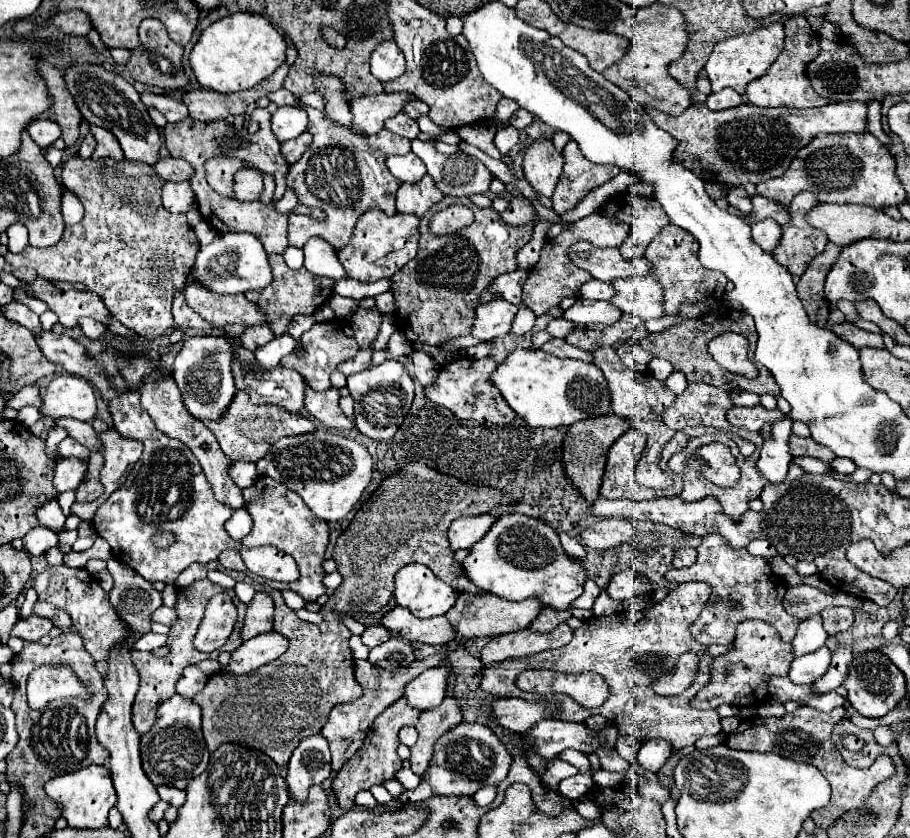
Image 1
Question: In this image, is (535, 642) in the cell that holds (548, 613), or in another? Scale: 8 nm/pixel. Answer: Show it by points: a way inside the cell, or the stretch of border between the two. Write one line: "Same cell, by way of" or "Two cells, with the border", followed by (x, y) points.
Two cells, with the border (529, 628), (532, 631), (537, 631), (538, 633), (549, 633), (550, 631), (552, 631), (552, 629), (556, 628), (556, 625), (566, 622)

